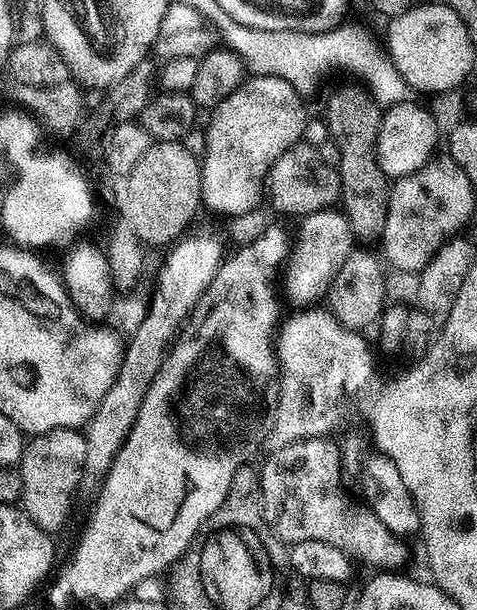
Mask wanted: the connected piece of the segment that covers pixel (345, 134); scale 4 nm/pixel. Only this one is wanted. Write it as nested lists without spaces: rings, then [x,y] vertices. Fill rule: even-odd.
[[[351,84],[353,86],[347,87],[345,90],[339,91],[327,104],[327,114],[326,114],[326,124],[331,133],[330,141],[337,144],[337,148],[341,148],[341,160],[337,167],[340,176],[340,188],[342,190],[341,197],[341,209],[344,214],[346,214],[347,219],[349,220],[349,228],[355,233],[356,239],[363,244],[371,244],[367,242],[378,243],[383,237],[385,232],[385,216],[387,215],[387,205],[389,204],[389,196],[391,195],[391,188],[389,185],[389,179],[385,176],[385,172],[381,172],[381,164],[377,164],[375,159],[375,145],[377,144],[377,132],[379,131],[379,120],[381,117],[381,107],[374,101],[371,95],[367,92],[366,89],[363,89],[360,85]]]

